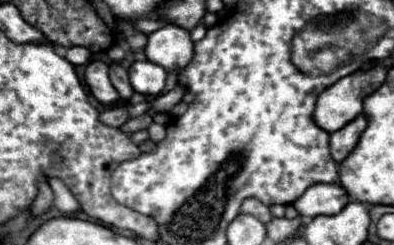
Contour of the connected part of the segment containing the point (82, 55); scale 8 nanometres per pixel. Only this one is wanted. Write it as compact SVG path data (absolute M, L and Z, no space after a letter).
M71 47L65 53L65 59L73 65L85 65L89 61L89 49L85 47Z

